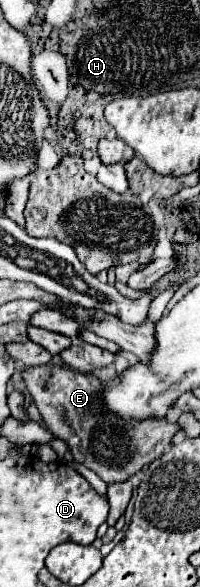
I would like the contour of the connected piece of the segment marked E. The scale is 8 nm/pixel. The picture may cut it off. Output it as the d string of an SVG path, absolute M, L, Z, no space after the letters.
M25 367L21 373L27 391L31 393L43 423L51 433L59 439L65 439L71 447L73 459L77 463L87 465L95 471L105 483L125 481L153 459L163 455L175 433L181 429L177 423L169 423L167 419L123 419L117 413L107 411L101 405L103 381L93 373L81 373L61 367Z

